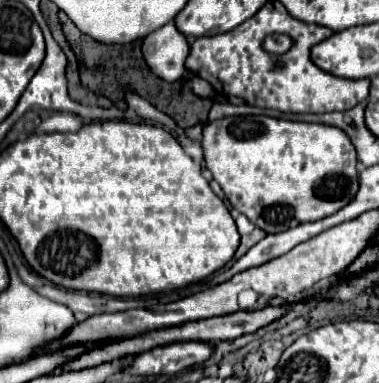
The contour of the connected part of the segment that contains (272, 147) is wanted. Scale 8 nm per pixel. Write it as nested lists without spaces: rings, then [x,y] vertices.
[[[232,116],[204,126],[202,146],[206,168],[222,186],[230,204],[266,234],[284,232],[304,222],[316,222],[344,208],[358,192],[356,148],[348,134],[328,124],[292,122],[270,116]]]

